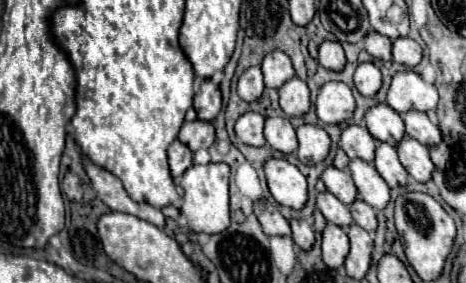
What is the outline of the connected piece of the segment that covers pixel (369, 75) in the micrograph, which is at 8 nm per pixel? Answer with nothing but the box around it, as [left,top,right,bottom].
[355,63,381,97]

